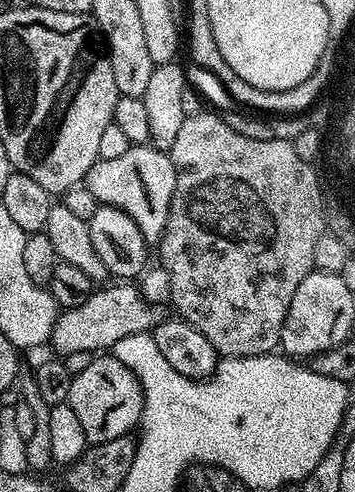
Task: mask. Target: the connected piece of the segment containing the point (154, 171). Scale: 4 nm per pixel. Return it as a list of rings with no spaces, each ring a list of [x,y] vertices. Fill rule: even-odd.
[[[132,145],[128,153],[115,157],[113,161],[99,159],[94,163],[92,169],[88,169],[84,185],[88,193],[96,197],[98,204],[128,213],[128,217],[136,221],[147,244],[154,245],[161,240],[166,228],[177,176],[178,172],[174,170],[174,163],[167,152],[159,151],[153,145]]]

